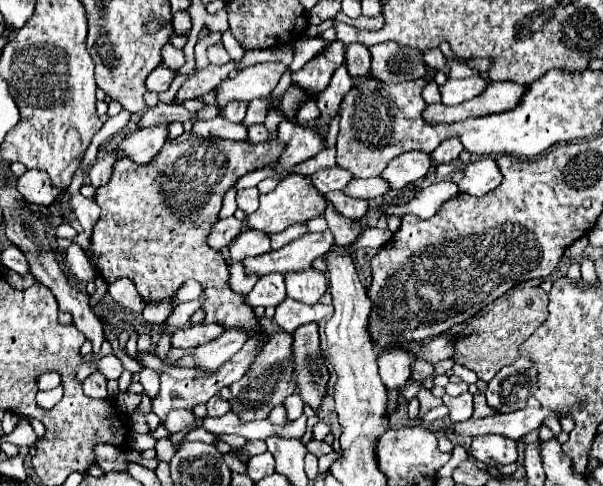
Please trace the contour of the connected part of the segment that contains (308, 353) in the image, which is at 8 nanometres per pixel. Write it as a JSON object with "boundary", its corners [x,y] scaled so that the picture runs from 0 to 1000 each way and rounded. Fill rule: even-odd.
{"boundary":[[[506,667],[486,683],[486,741],[493,761],[493,802],[499,819],[519,840],[529,840],[532,815],[546,782],[546,761],[532,733],[526,667]]]}

